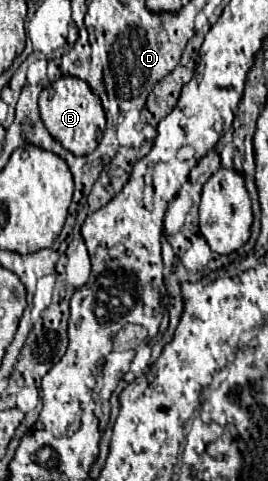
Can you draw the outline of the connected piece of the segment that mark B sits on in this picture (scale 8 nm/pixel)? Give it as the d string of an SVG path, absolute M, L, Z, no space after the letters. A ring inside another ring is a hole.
M61 76L43 88L39 94L39 110L47 130L75 156L85 156L97 148L105 130L105 110L99 96L81 78Z

